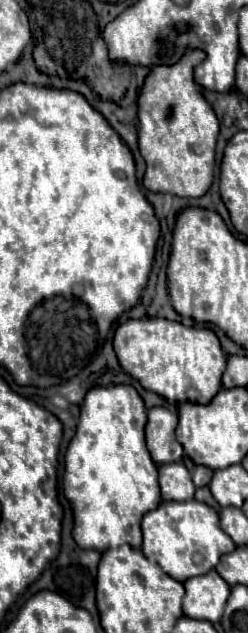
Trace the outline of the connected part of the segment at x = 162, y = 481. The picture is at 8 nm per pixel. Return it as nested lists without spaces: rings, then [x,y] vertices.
[[[181,462],[159,466],[159,486],[163,500],[191,500],[195,494],[191,474]]]

